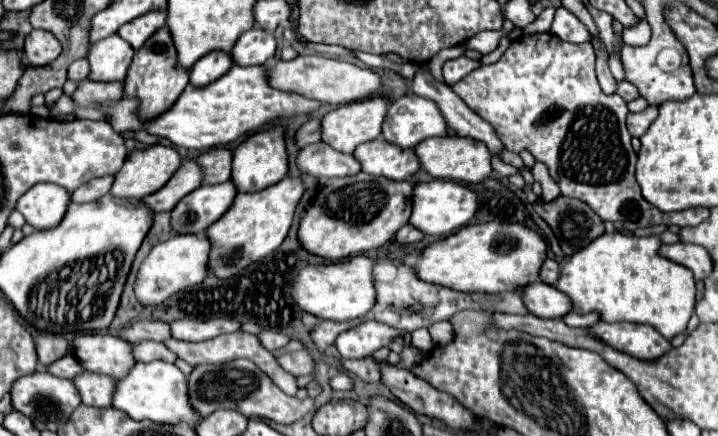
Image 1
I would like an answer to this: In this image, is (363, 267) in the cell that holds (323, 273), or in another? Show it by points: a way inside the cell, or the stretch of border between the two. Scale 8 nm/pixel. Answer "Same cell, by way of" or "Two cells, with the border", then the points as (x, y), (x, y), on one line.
Same cell, by way of (343, 278)

